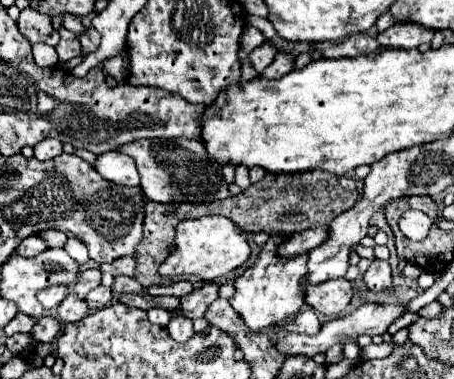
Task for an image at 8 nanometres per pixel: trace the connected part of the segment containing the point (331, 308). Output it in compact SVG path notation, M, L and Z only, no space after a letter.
M341 277L333 281L323 281L323 285L315 285L315 289L307 289L305 305L313 307L323 315L339 317L347 311L351 297L353 297L351 283Z

